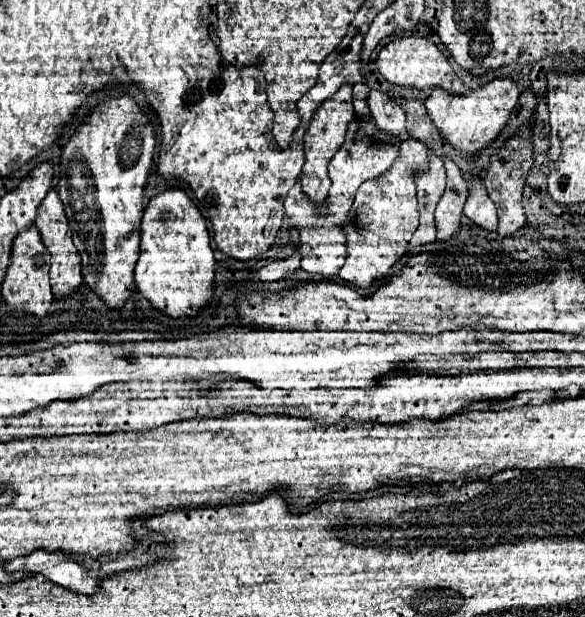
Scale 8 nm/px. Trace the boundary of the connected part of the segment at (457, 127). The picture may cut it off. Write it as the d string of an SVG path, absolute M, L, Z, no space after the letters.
M494 80L478 90L470 90L468 96L452 98L452 94L444 94L444 90L432 90L426 100L428 116L432 118L434 126L438 128L440 136L452 144L458 156L470 160L482 150L486 150L506 128L510 114L516 110L520 90L512 80Z

